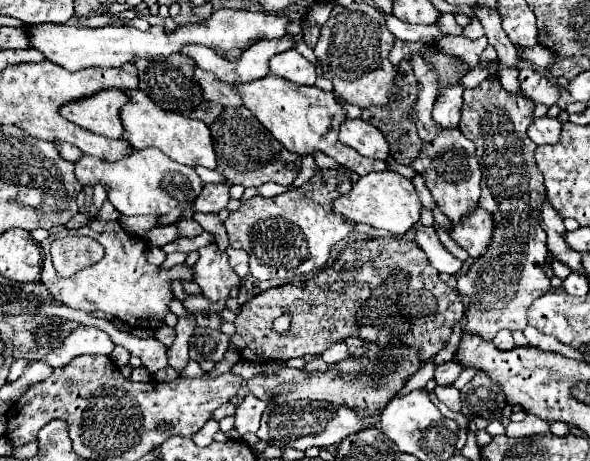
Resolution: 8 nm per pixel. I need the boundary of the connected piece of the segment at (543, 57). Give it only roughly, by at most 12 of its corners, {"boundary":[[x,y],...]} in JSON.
{"boundary":[[542,44],[524,48],[520,56],[538,68],[550,68],[554,64],[554,52]]}

